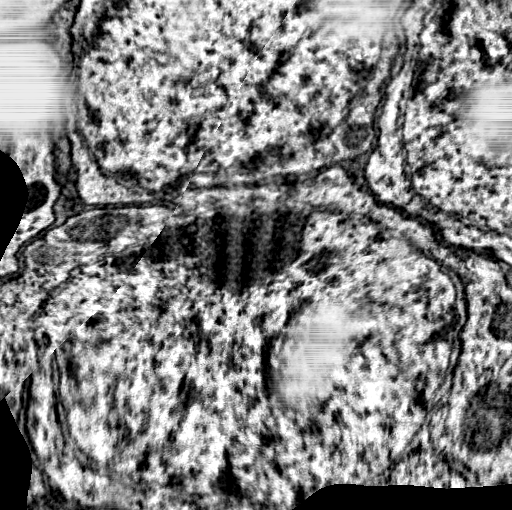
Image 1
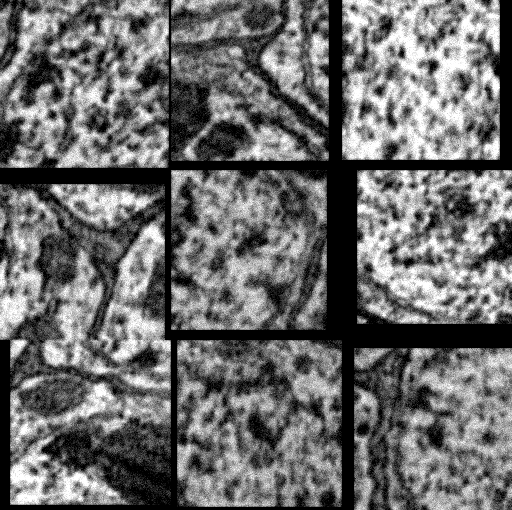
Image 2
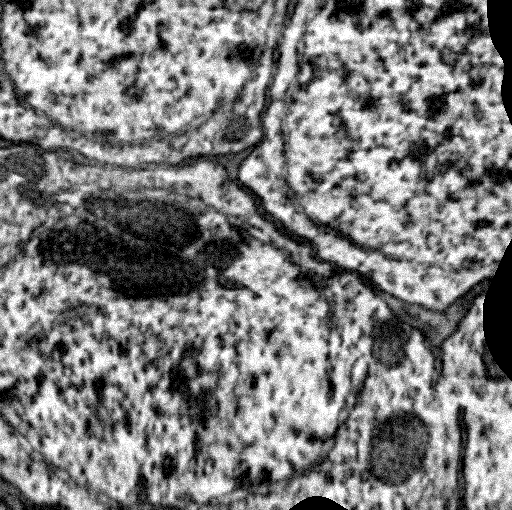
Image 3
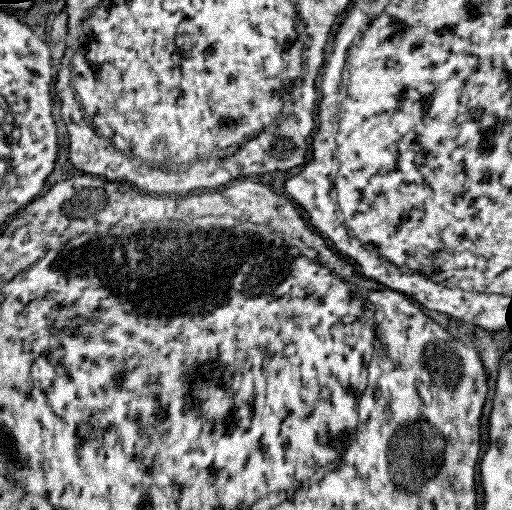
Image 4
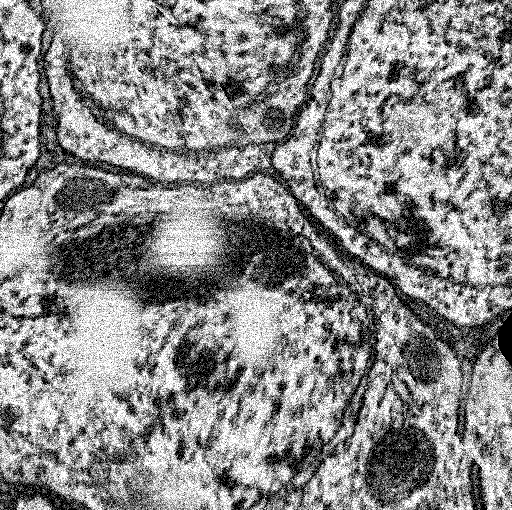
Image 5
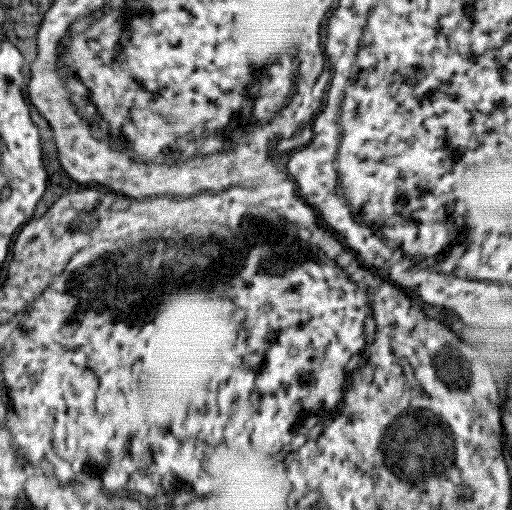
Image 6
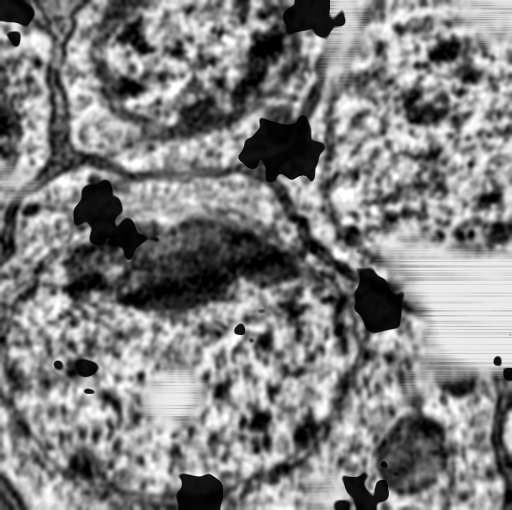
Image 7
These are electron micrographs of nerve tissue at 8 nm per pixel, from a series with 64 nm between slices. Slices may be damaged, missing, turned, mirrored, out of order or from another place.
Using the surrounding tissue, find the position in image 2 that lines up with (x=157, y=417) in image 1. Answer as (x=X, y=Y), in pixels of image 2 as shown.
(x=227, y=463)

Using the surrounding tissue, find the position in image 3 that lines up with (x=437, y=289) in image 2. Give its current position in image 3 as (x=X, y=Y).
(x=399, y=231)

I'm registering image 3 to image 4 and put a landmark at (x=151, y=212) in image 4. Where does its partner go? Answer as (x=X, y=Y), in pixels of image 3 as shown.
(x=99, y=177)

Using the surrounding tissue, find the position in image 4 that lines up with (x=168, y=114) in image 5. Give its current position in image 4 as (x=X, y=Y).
(x=161, y=116)

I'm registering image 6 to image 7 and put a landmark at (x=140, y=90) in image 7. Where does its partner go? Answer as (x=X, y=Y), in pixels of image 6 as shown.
(x=131, y=109)

